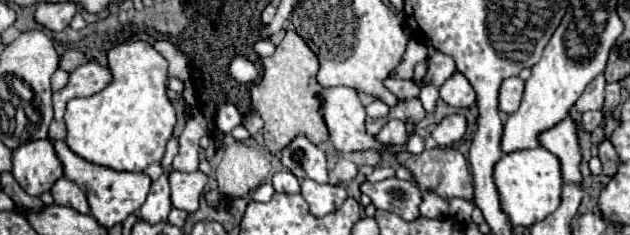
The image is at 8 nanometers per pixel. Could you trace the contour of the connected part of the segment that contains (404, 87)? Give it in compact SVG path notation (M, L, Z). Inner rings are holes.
M388 79L388 91L392 91L400 99L414 99L420 93L414 81L400 81L400 79Z

